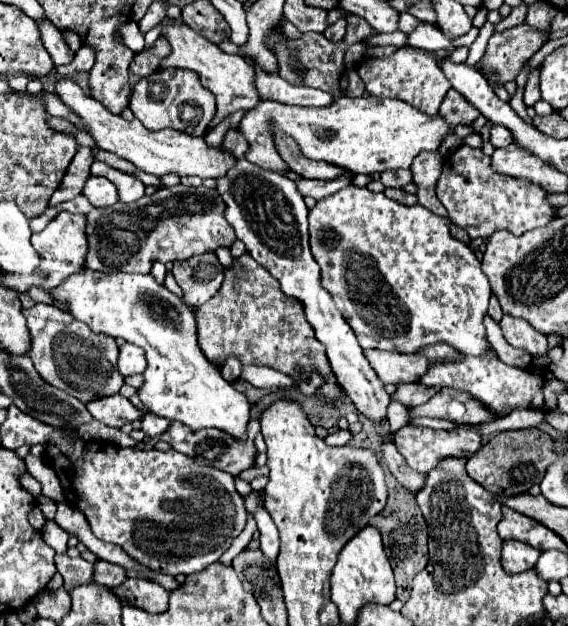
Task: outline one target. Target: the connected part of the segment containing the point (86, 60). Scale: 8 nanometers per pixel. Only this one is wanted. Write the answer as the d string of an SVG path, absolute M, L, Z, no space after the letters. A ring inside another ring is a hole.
M82 45L82 47L76 51L74 61L72 61L70 65L66 65L66 67L56 67L56 71L58 71L58 75L62 75L62 77L72 75L74 71L90 71L92 65L94 65L94 61L96 61L94 57L96 57L96 53L94 53L90 47Z

